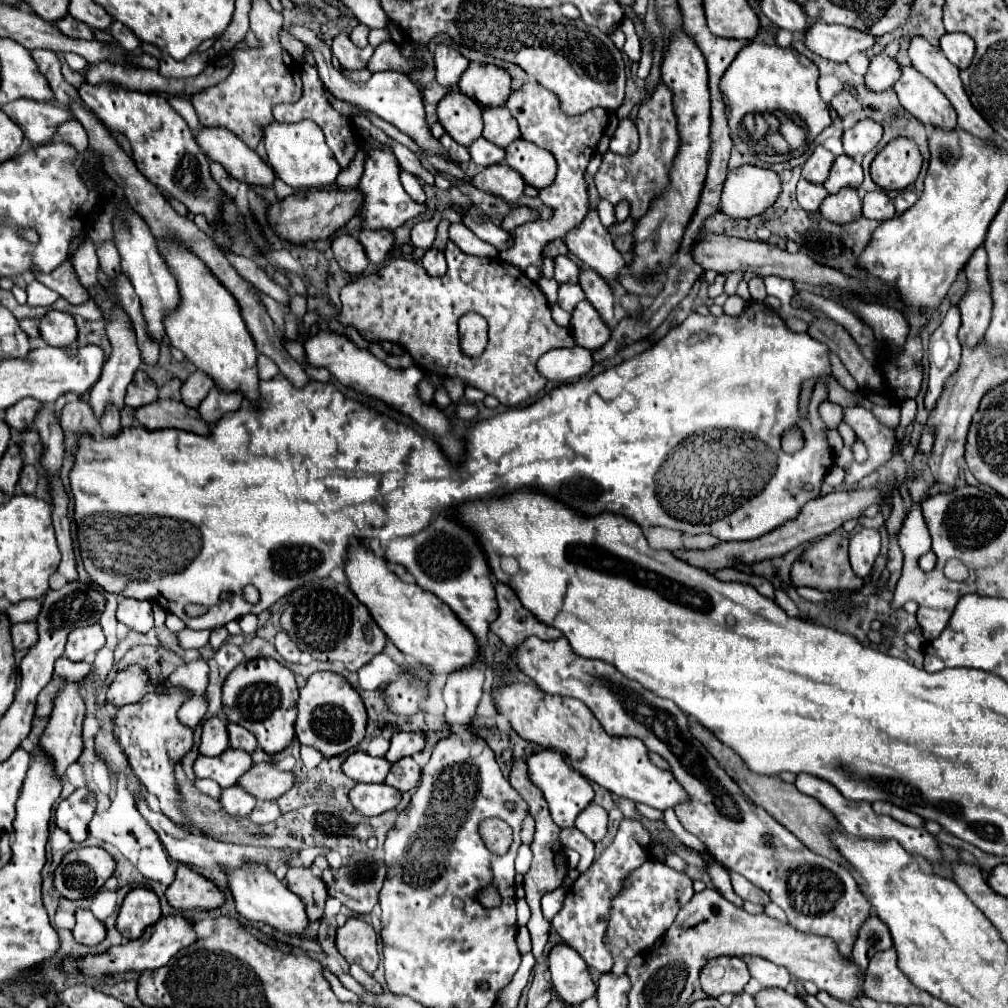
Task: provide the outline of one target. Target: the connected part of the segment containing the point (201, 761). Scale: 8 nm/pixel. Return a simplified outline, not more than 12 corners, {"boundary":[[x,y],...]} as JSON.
{"boundary":[[227,748],[221,756],[199,756],[197,778],[221,788],[235,786],[253,766],[245,750]]}

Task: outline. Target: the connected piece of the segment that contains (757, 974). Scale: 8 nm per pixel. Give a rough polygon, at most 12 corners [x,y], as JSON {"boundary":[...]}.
{"boundary":[[759,956],[743,958],[751,978],[787,988],[789,972]]}

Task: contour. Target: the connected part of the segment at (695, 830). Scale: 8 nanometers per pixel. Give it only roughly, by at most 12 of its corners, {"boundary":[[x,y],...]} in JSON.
{"boundary":[[529,636],[511,660],[663,756],[683,828],[791,926],[851,944],[851,870],[755,806],[673,702]]}

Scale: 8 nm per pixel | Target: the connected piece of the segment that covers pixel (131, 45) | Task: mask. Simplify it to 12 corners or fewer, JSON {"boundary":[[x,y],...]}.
{"boundary":[[113,20],[111,36],[123,50],[139,48],[137,36]]}

